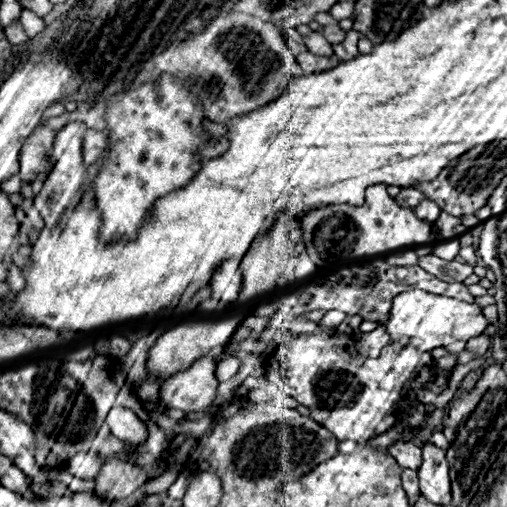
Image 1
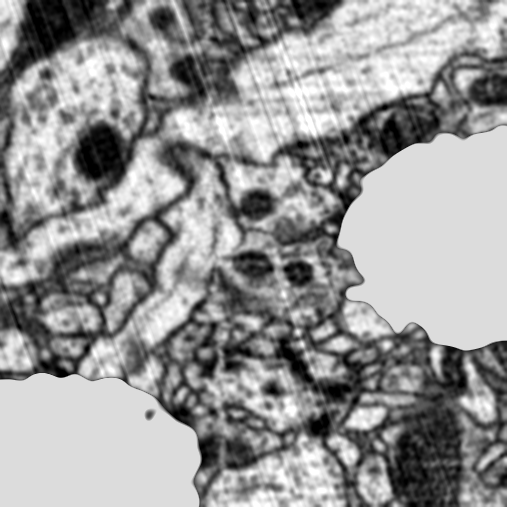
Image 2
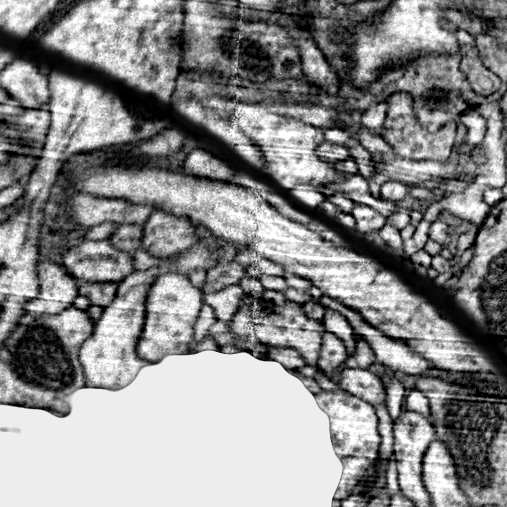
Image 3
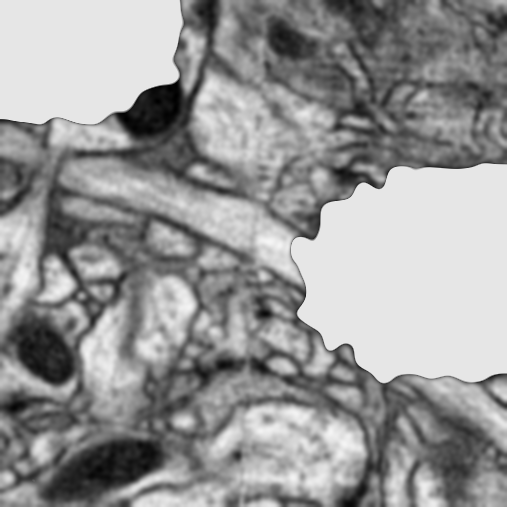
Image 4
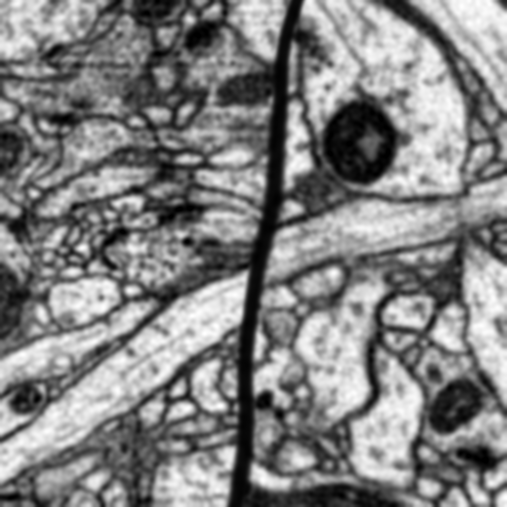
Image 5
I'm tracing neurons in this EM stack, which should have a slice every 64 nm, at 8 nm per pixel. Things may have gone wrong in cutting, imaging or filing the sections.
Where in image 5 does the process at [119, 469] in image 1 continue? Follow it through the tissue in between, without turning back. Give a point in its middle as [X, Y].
[455, 506]

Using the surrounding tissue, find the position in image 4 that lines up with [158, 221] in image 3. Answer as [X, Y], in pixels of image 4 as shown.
[156, 225]

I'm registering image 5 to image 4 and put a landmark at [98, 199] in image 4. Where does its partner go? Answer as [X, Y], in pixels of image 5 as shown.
[407, 245]

